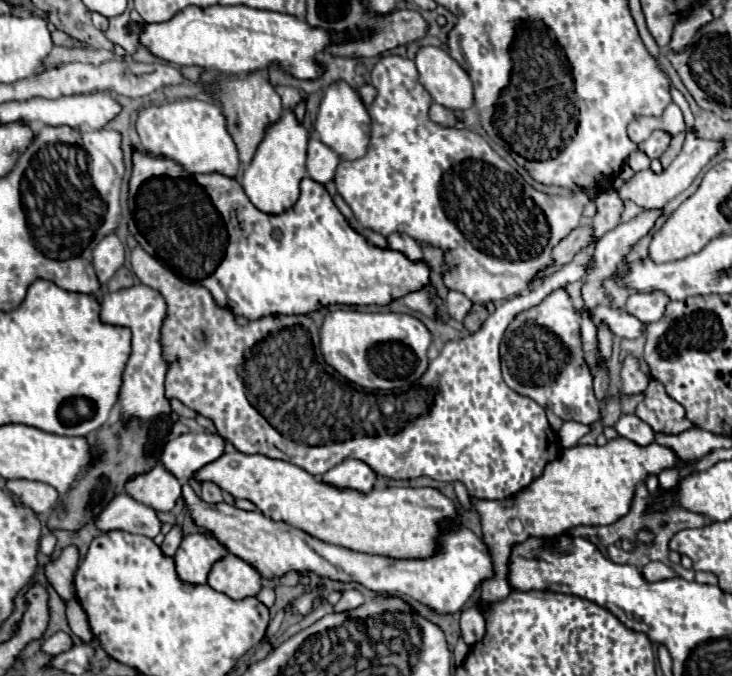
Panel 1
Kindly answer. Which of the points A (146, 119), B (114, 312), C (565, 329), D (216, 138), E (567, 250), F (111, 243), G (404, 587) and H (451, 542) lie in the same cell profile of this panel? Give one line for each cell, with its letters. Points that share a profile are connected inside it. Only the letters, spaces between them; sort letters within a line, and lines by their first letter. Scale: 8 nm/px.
A D
B
C
E
F
G H

